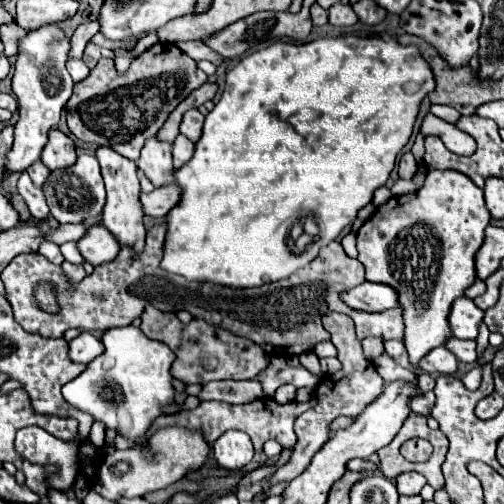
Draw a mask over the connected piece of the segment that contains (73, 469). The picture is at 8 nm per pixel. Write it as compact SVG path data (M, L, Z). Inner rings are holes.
M39 426L21 430L15 438L15 450L19 456L33 464L55 466L55 472L49 472L47 484L57 490L69 490L77 474L77 440L65 444L53 434L45 432Z

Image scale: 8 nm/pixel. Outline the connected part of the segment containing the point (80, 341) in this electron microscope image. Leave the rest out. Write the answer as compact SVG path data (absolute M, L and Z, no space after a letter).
M81 332L77 338L73 338L69 342L69 360L87 364L89 360L93 360L95 356L99 356L103 352L101 346L103 346L101 340L95 338L91 332Z

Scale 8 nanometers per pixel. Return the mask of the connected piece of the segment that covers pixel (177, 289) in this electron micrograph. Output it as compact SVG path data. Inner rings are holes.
M153 226L147 234L145 250L139 256L133 256L129 248L121 248L119 256L113 262L101 264L95 268L91 276L87 276L77 288L63 292L67 286L61 268L45 260L41 254L19 254L9 266L1 272L1 280L7 290L7 300L13 306L15 320L23 330L31 334L41 334L43 338L61 338L67 328L83 328L83 330L107 330L115 326L127 326L135 318L139 318L147 306L147 302L161 312L179 312L187 310L195 318L203 318L207 324L221 326L235 336L245 336L259 344L267 356L299 356L309 352L319 342L329 340L329 332L323 328L321 318L333 310L343 312L353 318L357 328L357 340L365 340L367 336L375 336L381 340L403 340L405 338L405 322L401 316L401 308L387 310L379 314L355 312L341 300L341 292L365 282L365 266L357 258L349 258L339 242L331 242L325 246L317 260L301 268L297 274L279 280L275 284L265 284L259 288L233 290L213 284L187 282L183 276L167 274L159 268L163 258L163 240L165 226ZM39 284L53 284L55 298L61 304L61 312L45 312L39 308L35 300L35 288Z

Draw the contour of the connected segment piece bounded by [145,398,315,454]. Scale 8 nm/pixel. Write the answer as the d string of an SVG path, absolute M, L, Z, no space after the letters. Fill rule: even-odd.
M259 398L249 404L241 404L241 406L233 406L233 404L225 404L225 402L201 402L195 410L183 410L173 416L159 416L145 434L145 440L149 439L153 432L157 432L161 428L169 428L169 426L199 430L209 444L213 444L227 430L241 430L241 432L249 434L249 438L255 446L255 454L263 452L263 444L267 440L279 442L283 446L283 450L293 450L295 442L297 442L297 436L293 432L293 422L299 414L303 414L303 410L309 410L313 406L315 406L315 398L309 402L303 402L303 404L295 402L295 400L289 404L277 404L273 398Z

